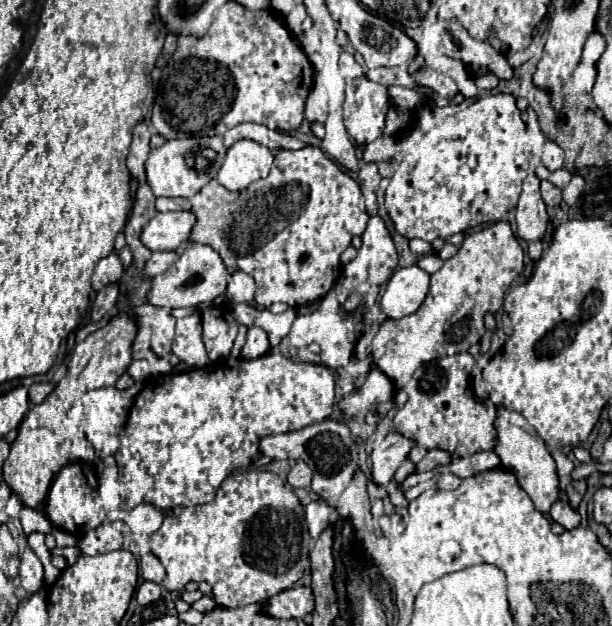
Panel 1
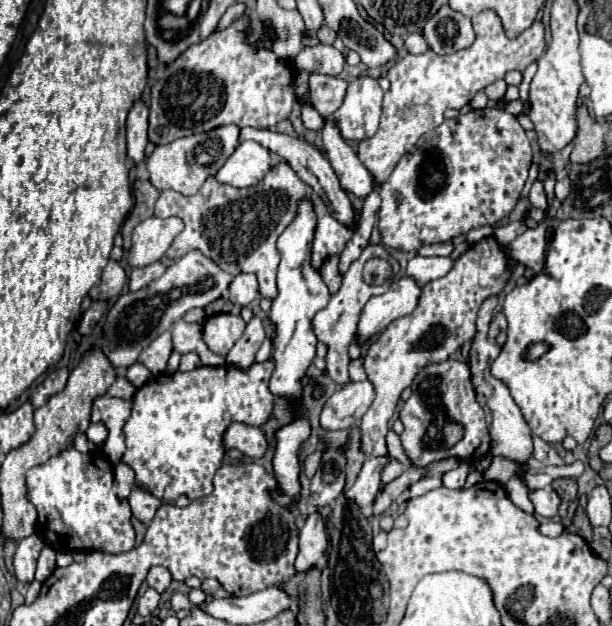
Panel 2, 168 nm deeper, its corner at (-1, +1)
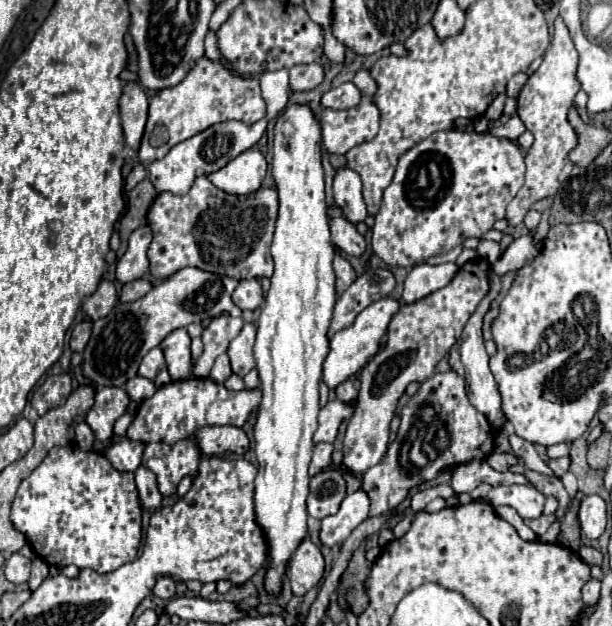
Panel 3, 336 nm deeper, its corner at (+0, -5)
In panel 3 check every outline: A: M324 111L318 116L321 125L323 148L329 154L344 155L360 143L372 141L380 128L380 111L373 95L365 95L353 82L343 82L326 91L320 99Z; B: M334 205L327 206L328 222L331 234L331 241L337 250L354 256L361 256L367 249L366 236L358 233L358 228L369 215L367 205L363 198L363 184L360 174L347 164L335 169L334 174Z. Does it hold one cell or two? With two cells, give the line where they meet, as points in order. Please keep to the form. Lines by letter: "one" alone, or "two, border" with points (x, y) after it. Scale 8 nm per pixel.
A: two, border (363, 94), (359, 101), (349, 108), (341, 110), (324, 109)
B: two, border (334, 204), (341, 209), (350, 221), (358, 225)

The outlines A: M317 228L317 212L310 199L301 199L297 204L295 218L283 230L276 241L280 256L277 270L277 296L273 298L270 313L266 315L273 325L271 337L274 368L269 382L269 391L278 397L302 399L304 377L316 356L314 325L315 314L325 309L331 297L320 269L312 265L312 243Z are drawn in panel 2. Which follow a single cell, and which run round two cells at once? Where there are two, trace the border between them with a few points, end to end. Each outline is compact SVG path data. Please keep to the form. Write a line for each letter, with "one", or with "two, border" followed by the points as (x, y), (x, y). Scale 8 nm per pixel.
A: one

